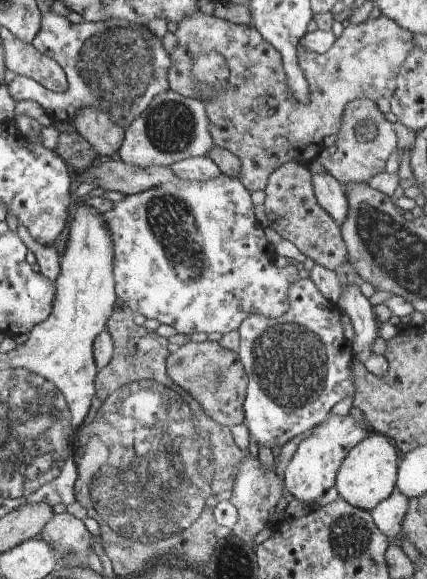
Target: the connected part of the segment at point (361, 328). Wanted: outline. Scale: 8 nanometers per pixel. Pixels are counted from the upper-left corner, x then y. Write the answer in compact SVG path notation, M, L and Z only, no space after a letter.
M360 285L342 286L341 299L338 305L342 306L343 313L351 319L355 331L354 353L366 357L372 353L372 345L378 337L378 323L374 319L370 302L362 293Z

